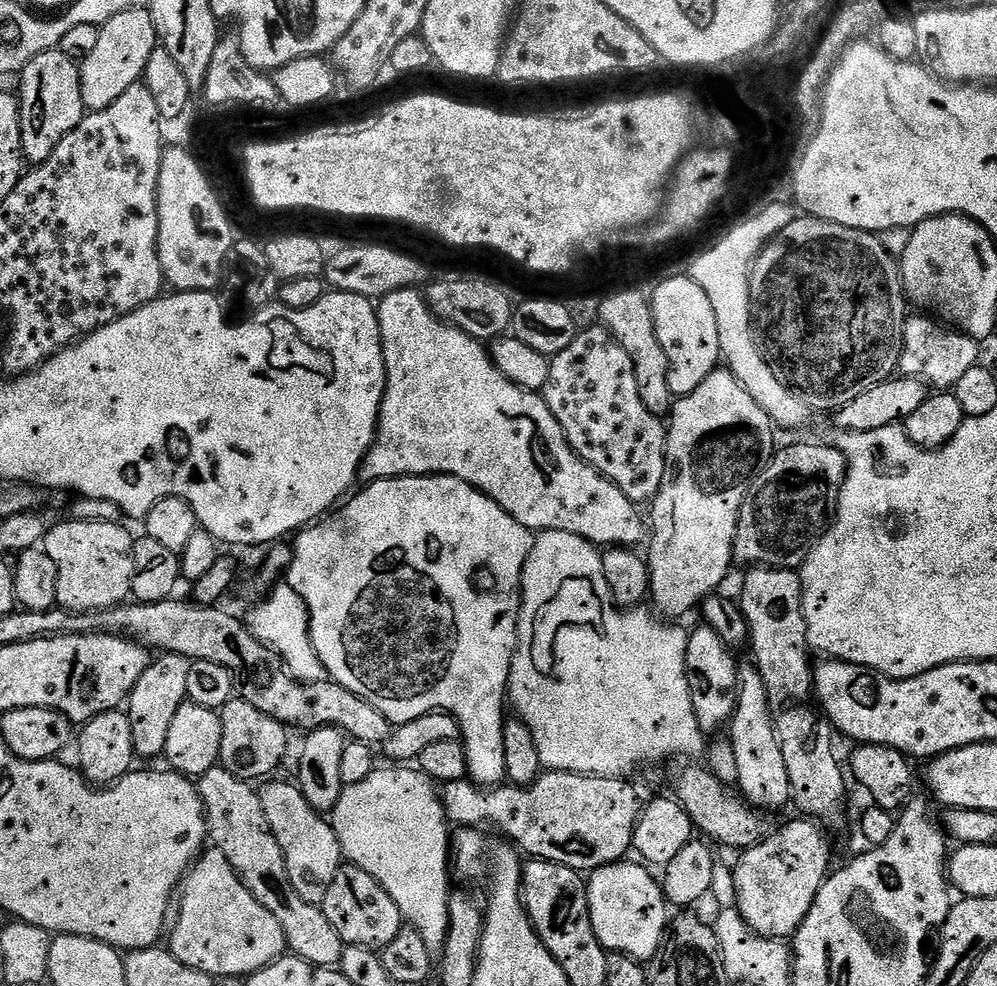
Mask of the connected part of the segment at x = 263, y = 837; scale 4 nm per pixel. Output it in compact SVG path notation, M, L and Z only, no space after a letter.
M219 766L199 777L198 787L208 818L211 847L226 854L226 862L234 866L242 886L246 886L246 890L250 890L250 894L254 894L254 898L258 898L258 902L278 918L287 951L319 968L336 968L344 956L344 940L338 930L330 926L330 918L326 918L321 905L298 898L298 890L294 890L286 874L282 846L278 846L278 838L274 838L270 822L266 822L266 810L262 810L259 791L249 781L239 780Z

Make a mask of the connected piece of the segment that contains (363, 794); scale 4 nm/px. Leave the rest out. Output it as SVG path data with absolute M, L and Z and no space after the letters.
M377 766L370 774L370 778L365 778L363 782L358 782L357 784L345 786L338 798L338 802L331 810L330 823L334 834L338 838L341 857L351 867L366 870L366 874L373 876L378 882L378 886L382 886L382 890L386 890L386 894L390 894L390 898L394 898L394 906L398 906L400 915L406 921L407 927L418 930L418 934L422 934L428 949L434 954L440 954L443 953L444 943L448 937L448 927L450 926L450 906L448 905L450 895L450 887L448 888L448 876L450 880L450 825L447 816L444 815L444 802L438 788L432 785L435 784L433 777L427 776L422 770L417 770L412 766L388 767L392 768Z

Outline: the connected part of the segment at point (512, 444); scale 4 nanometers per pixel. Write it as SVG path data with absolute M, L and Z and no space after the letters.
M403 288L394 294L383 297L379 301L376 317L380 323L380 337L382 338L382 350L386 362L386 386L384 387L384 401L380 407L380 420L376 424L376 441L372 443L372 449L366 454L366 458L360 467L359 479L364 482L374 480L394 480L397 476L453 476L478 491L485 492L490 499L498 502L506 514L514 517L519 524L526 526L533 533L541 532L565 532L566 534L578 534L578 538L586 538L597 546L611 546L614 548L635 549L635 544L643 545L646 540L646 520L640 517L641 509L632 503L614 482L610 482L599 472L595 472L579 454L568 445L566 434L562 426L558 426L558 418L550 414L550 406L546 406L543 395L538 392L528 392L525 388L519 388L510 378L503 376L496 368L489 349L481 341L476 340L470 334L450 326L444 320L440 320L429 309L423 295L416 288Z

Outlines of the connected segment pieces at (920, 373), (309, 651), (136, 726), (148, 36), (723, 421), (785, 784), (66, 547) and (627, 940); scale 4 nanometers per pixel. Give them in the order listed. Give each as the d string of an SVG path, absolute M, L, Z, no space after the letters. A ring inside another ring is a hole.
M909 315L904 321L899 371L905 376L923 380L936 390L955 389L958 378L962 378L966 370L977 367L979 360L976 359L980 356L981 345L971 340L965 332L957 332L955 328L931 315L916 315L920 316Z
M287 582L275 585L263 597L261 604L256 604L246 615L248 629L268 648L273 648L284 661L285 668L292 677L301 680L303 684L317 684L329 679L327 670L322 666L318 654L310 638L310 618L306 610L306 602ZM265 599L265 600L264 600Z
M173 652L160 654L149 663L148 669L138 678L134 690L126 701L126 715L130 722L130 734L134 736L134 750L142 761L163 757L166 750L166 737L170 734L170 725L174 723L174 714L178 706L188 700L186 674L190 674L192 661Z
M147 7L122 10L122 14L114 14L114 18L101 24L93 52L80 64L85 109L88 112L106 110L106 106L114 106L130 86L141 83L146 62L150 62L150 54L154 54L157 46L156 27Z
M717 367L715 372L710 374L710 378L706 378L706 382L702 382L702 386L698 386L698 390L694 390L694 394L679 397L673 403L670 419L667 421L668 441L666 442L666 470L662 478L662 486L658 490L658 494L650 502L652 508L652 520L650 516L650 539L647 541L646 559L648 561L648 569L650 570L650 604L653 609L661 617L667 618L669 621L676 622L687 612L692 612L701 607L706 597L713 595L717 591L716 588L728 576L728 571L734 568L734 538L736 537L736 527L738 526L738 518L740 517L740 507L744 501L744 496L748 492L752 481L763 472L764 467L772 461L774 453L777 451L776 436L772 417L768 415L766 410L762 410L762 406L758 406L758 402L754 402L754 398L750 398L750 394L746 390L746 386L742 386L742 382L729 372L727 367Z
M741 663L738 668L740 674L740 693L736 699L736 709L730 721L730 729L732 728L730 739L734 748L735 761L738 762L738 792L747 803L757 810L789 807L792 799L790 774L786 774L786 762L782 759L782 746L778 746L774 718L770 714L770 702L766 694L766 682L762 682L762 674L756 668L755 663L747 663Z
M71 518L65 520L65 524L53 523L42 541L44 552L50 554L54 562L54 570L58 570L57 605L68 612L97 612L113 608L115 604L125 603L132 595L134 536L131 536L120 522L111 524L97 520L73 520Z
M625 858L614 864L596 868L587 877L588 909L590 922L594 926L594 934L598 934L598 942L609 952L621 952L632 960L650 962L660 953L660 946L666 939L670 927L670 905L664 899L664 890L659 879L651 876L649 869L643 863L631 864L631 859Z

